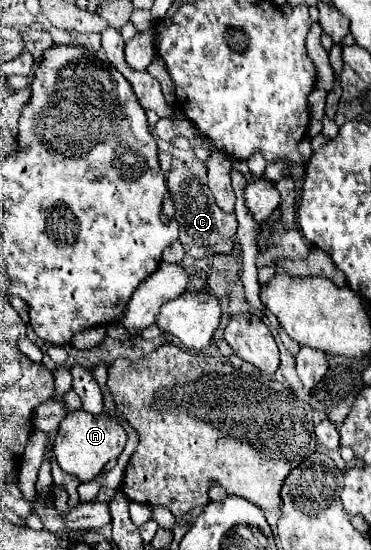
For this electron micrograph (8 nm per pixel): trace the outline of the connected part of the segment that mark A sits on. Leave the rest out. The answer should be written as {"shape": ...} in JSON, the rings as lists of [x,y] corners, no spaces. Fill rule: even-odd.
{"shape":[[[78,409],[62,419],[58,435],[54,439],[54,453],[66,473],[76,475],[80,481],[92,481],[110,459],[118,459],[122,455],[126,441],[128,435],[116,419],[112,419],[110,415],[92,415],[84,409]]]}

